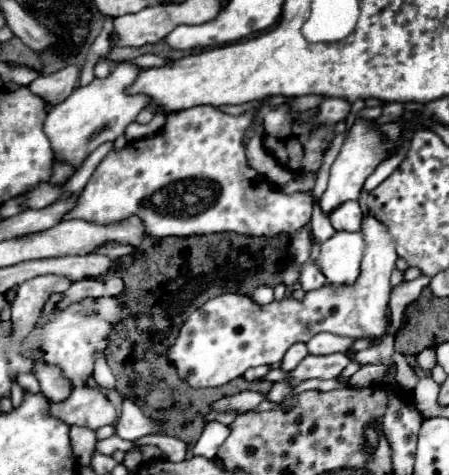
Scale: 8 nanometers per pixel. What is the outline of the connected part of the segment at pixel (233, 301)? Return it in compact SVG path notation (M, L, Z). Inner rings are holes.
M367 216L361 234L367 248L361 262L361 276L353 286L321 286L319 290L307 292L303 300L283 298L267 306L259 306L239 294L221 294L205 302L181 326L175 346L169 350L169 360L177 364L179 376L191 388L217 388L243 376L247 368L281 362L295 342L307 342L319 332L331 332L351 340L369 338L373 346L379 344L389 326L389 278L397 252L395 240L377 218Z

